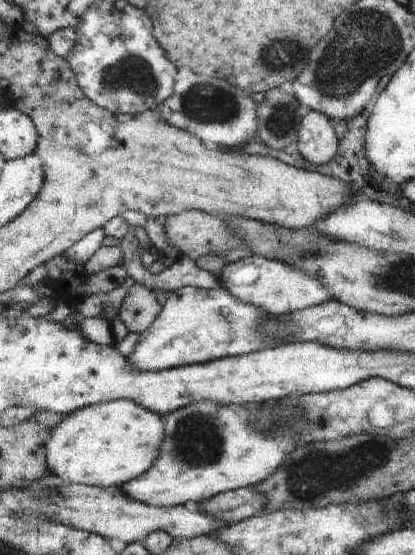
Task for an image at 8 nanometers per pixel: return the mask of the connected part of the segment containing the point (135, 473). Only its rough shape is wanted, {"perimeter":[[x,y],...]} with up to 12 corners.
{"perimeter":[[132,400],[64,416],[65,483],[121,487],[153,467],[166,422]]}

